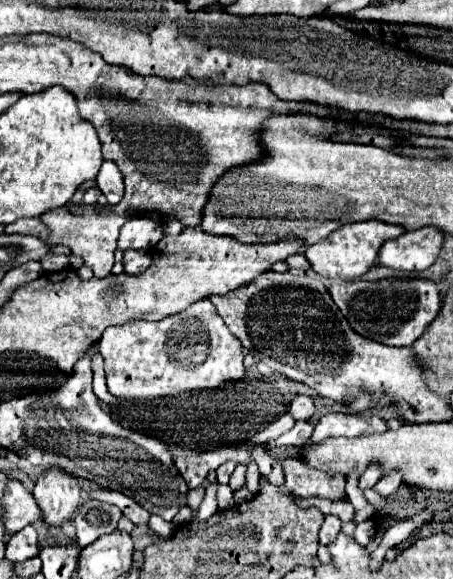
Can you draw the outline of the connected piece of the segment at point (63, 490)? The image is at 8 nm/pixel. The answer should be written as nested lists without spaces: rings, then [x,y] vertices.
[[[51,468],[39,476],[33,496],[43,512],[43,522],[49,526],[61,528],[69,522],[81,504],[77,478],[71,474],[63,474],[59,468]]]

